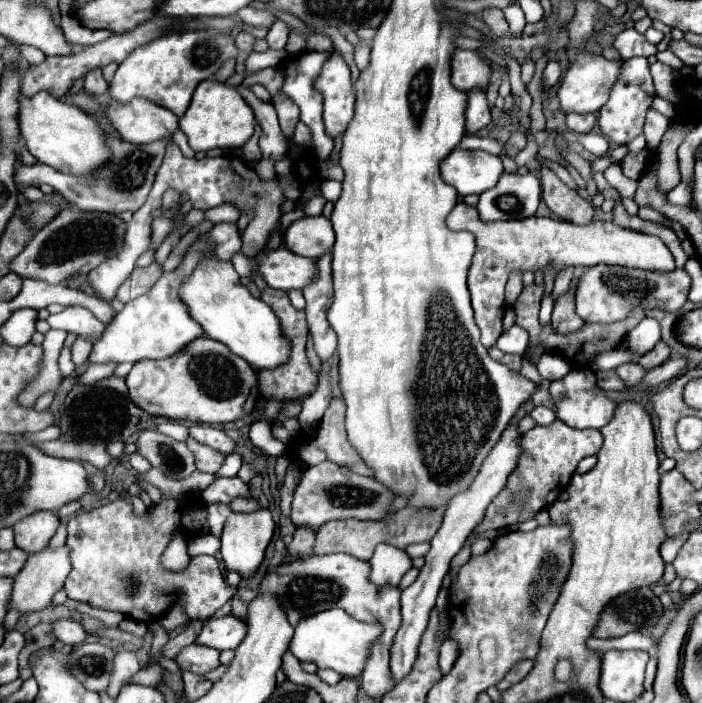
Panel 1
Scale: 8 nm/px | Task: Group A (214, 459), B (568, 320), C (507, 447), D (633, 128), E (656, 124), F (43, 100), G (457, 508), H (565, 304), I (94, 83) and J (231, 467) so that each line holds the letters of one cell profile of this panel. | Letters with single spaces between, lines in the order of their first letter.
A
B H
C G
D
E
F
I
J

